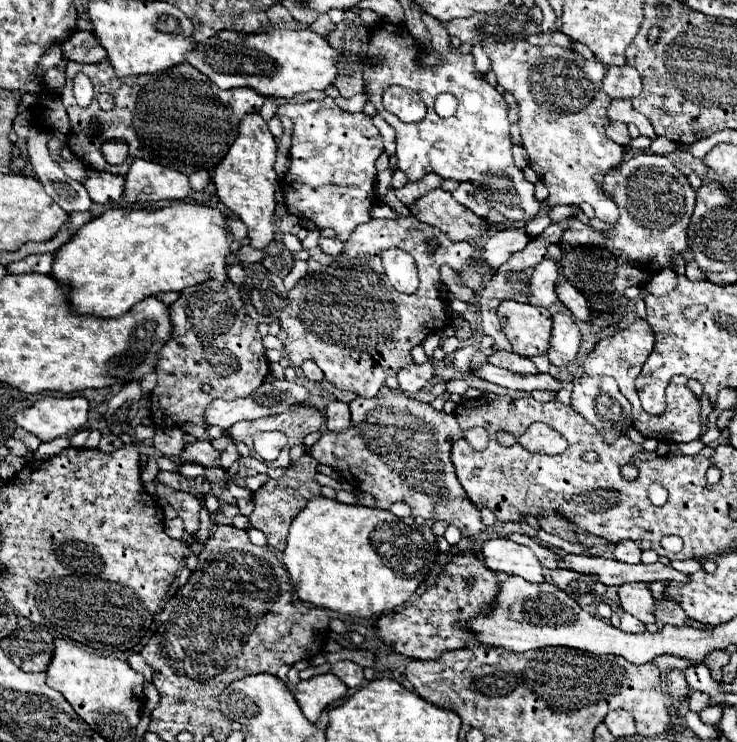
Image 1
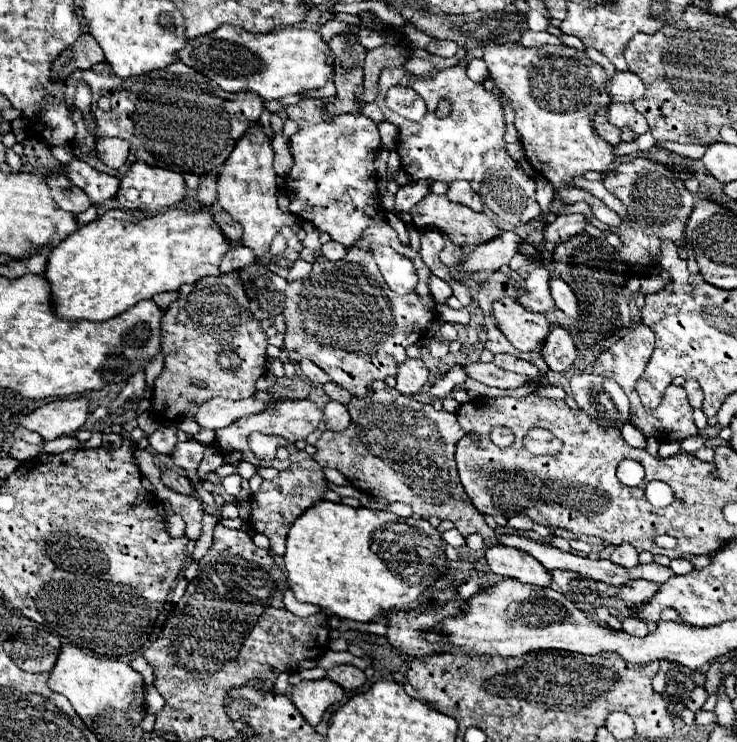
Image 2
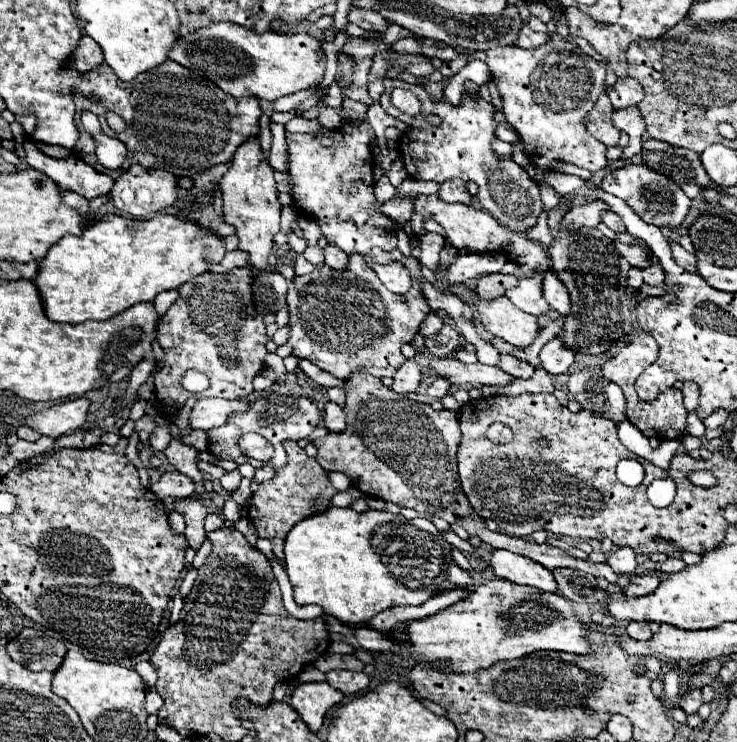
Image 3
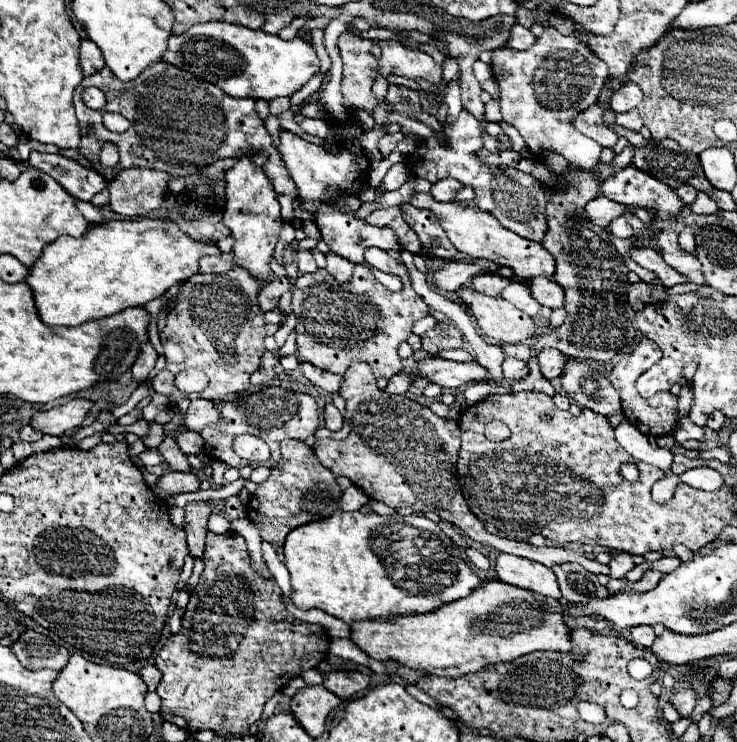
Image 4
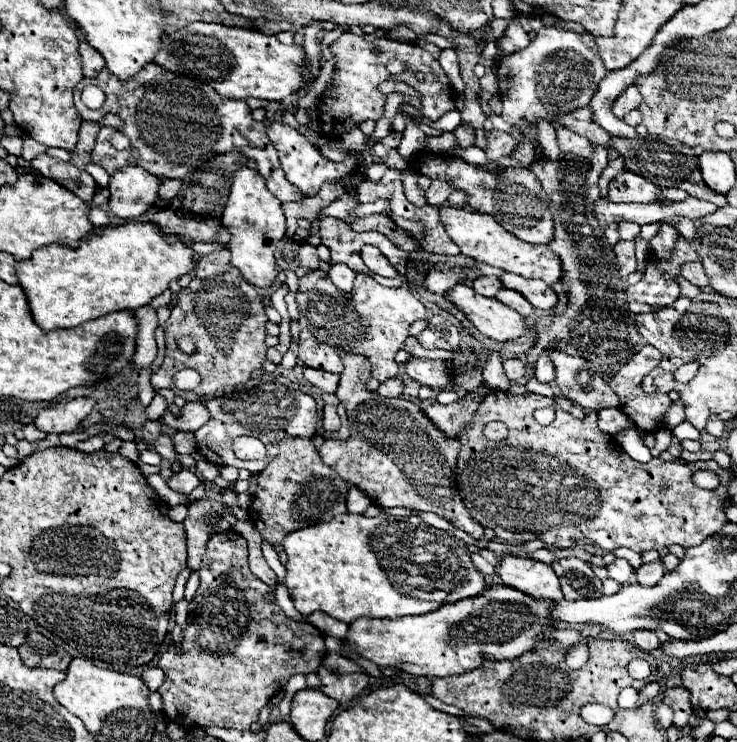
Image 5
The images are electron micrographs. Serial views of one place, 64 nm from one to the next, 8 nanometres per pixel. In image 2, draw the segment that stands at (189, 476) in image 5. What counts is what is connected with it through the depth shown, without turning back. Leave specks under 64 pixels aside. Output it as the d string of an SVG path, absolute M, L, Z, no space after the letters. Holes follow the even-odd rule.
M164 470L164 472L162 472L162 484L164 484L166 488L178 492L178 494L192 494L192 484L190 484L190 480L188 480L184 474L176 472L176 470Z

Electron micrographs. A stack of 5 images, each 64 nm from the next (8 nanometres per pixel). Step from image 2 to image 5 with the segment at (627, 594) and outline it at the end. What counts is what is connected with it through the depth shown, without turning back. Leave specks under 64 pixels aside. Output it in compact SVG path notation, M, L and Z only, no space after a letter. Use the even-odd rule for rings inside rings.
M658 558L656 562L642 564L636 570L636 576L638 576L638 584L642 584L642 586L654 586L664 576L664 562Z

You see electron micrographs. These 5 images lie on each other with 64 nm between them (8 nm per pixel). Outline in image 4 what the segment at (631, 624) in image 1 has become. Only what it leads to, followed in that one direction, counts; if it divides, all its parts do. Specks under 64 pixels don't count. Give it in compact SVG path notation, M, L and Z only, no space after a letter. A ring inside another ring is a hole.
M636 626L630 630L630 638L636 646L650 648L654 644L654 630L652 630L652 626Z

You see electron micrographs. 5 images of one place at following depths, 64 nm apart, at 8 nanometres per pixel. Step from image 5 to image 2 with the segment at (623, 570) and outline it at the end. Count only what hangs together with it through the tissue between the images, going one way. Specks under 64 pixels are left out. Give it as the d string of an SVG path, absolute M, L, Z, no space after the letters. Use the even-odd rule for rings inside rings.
M620 544L612 556L610 556L610 562L618 564L618 566L624 566L624 568L634 568L638 564L638 552L634 546L630 544Z

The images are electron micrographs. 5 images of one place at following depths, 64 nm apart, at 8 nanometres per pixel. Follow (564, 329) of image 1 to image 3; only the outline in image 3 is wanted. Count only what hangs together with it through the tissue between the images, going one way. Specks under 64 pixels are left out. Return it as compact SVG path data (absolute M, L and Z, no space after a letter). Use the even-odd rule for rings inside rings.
M554 336L542 350L540 350L540 366L548 374L566 374L574 362L574 352L566 350L558 336Z

